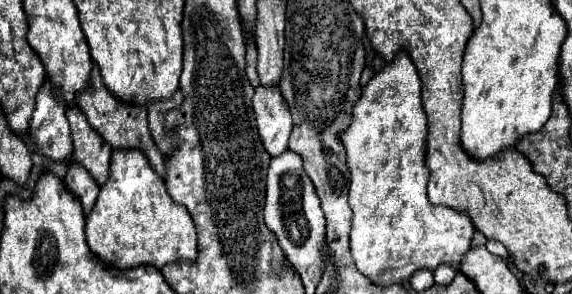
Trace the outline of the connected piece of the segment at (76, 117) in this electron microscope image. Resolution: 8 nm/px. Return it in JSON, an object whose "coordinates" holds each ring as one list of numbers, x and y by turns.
{"coordinates":[[68,108,66,116,72,130,76,162,80,162,90,172,98,186,102,186,110,176,110,144,106,144,102,136,98,136,98,132,88,124,80,108]]}

